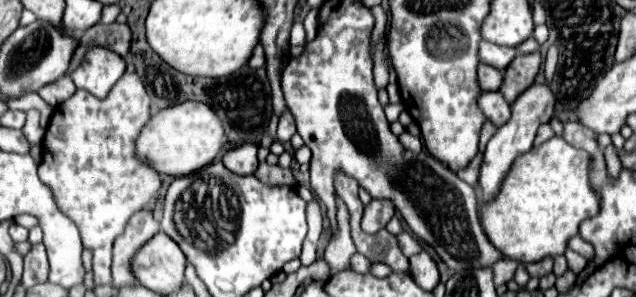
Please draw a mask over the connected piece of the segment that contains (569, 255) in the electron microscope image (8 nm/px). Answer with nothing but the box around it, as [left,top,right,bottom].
[564,248,587,275]

